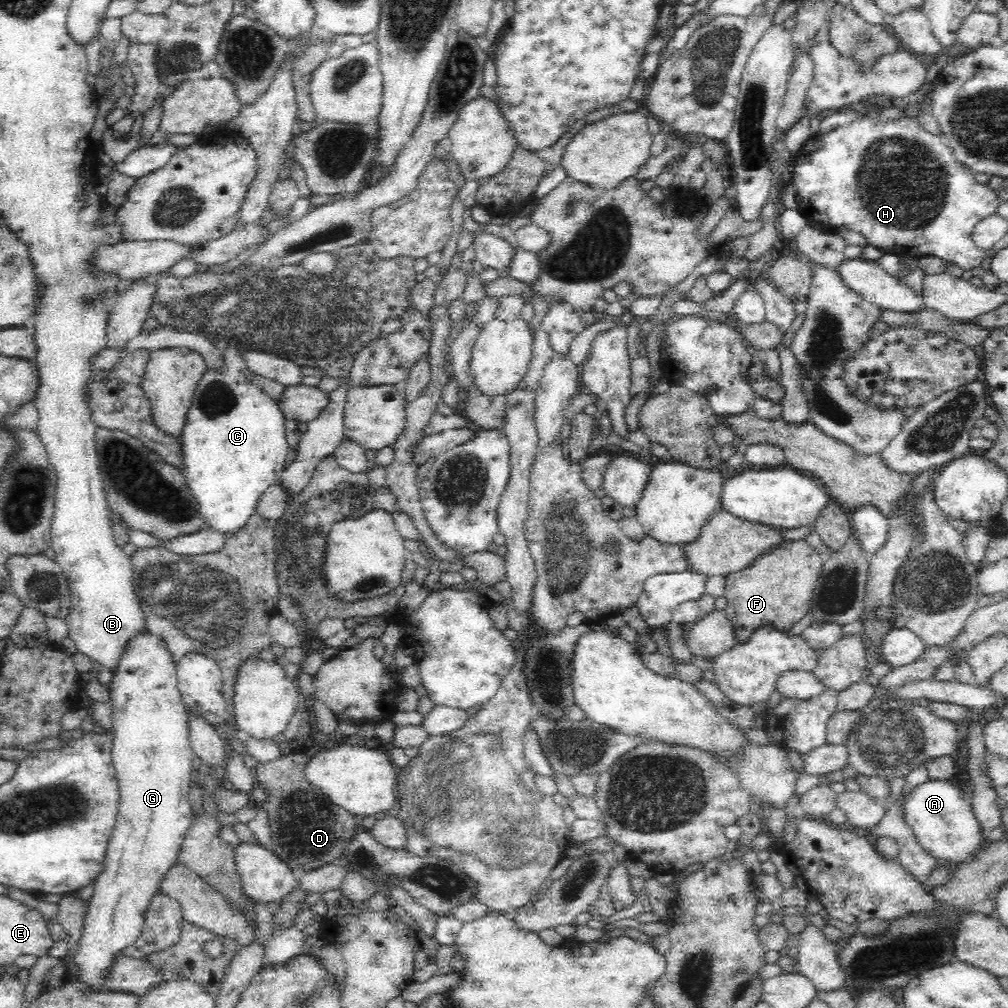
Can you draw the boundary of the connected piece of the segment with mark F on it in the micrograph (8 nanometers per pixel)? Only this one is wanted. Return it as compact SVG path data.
M806 538L788 540L784 546L756 558L750 568L727 574L727 604L723 610L734 628L736 640L739 643L747 642L761 626L772 626L788 632L808 615L824 558Z

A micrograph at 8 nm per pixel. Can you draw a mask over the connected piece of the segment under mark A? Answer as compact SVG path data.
M932 780L932 782L924 782L917 786L906 796L906 804L904 804L904 816L906 822L914 833L915 841L935 860L944 862L944 864L968 864L968 862L974 862L978 860L978 854L982 852L984 848L984 829L982 829L982 823L978 821L970 801L964 799L962 791L950 783L947 780Z

